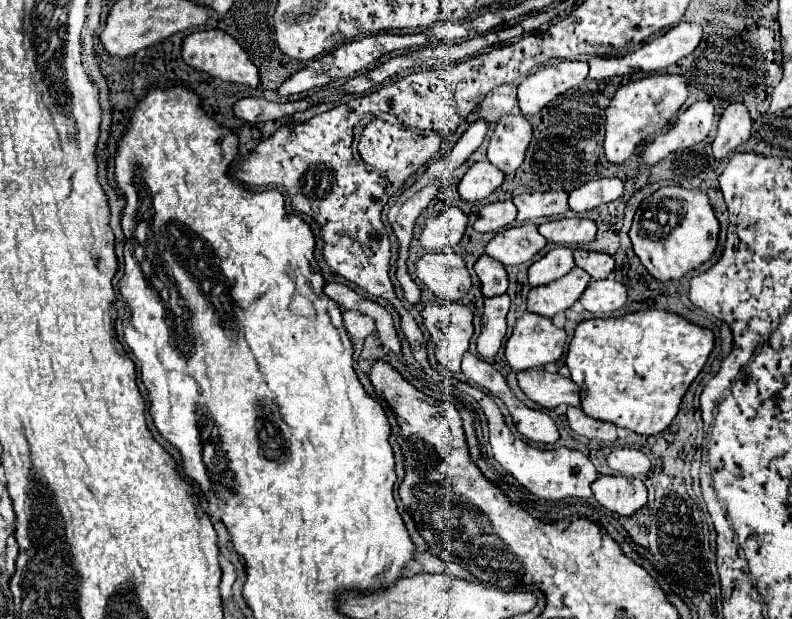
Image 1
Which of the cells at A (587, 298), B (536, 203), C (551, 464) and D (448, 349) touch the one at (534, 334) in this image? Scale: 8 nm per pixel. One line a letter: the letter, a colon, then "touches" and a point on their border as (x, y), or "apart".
A: apart
B: apart
C: apart
D: apart

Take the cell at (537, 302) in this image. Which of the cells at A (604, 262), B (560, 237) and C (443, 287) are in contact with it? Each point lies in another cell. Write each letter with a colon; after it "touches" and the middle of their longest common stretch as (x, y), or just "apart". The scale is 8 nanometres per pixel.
A: touches (584, 270)
B: apart
C: apart

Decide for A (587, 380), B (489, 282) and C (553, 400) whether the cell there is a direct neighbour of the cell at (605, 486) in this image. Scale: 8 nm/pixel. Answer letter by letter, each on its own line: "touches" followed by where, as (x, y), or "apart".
A: apart
B: apart
C: apart

